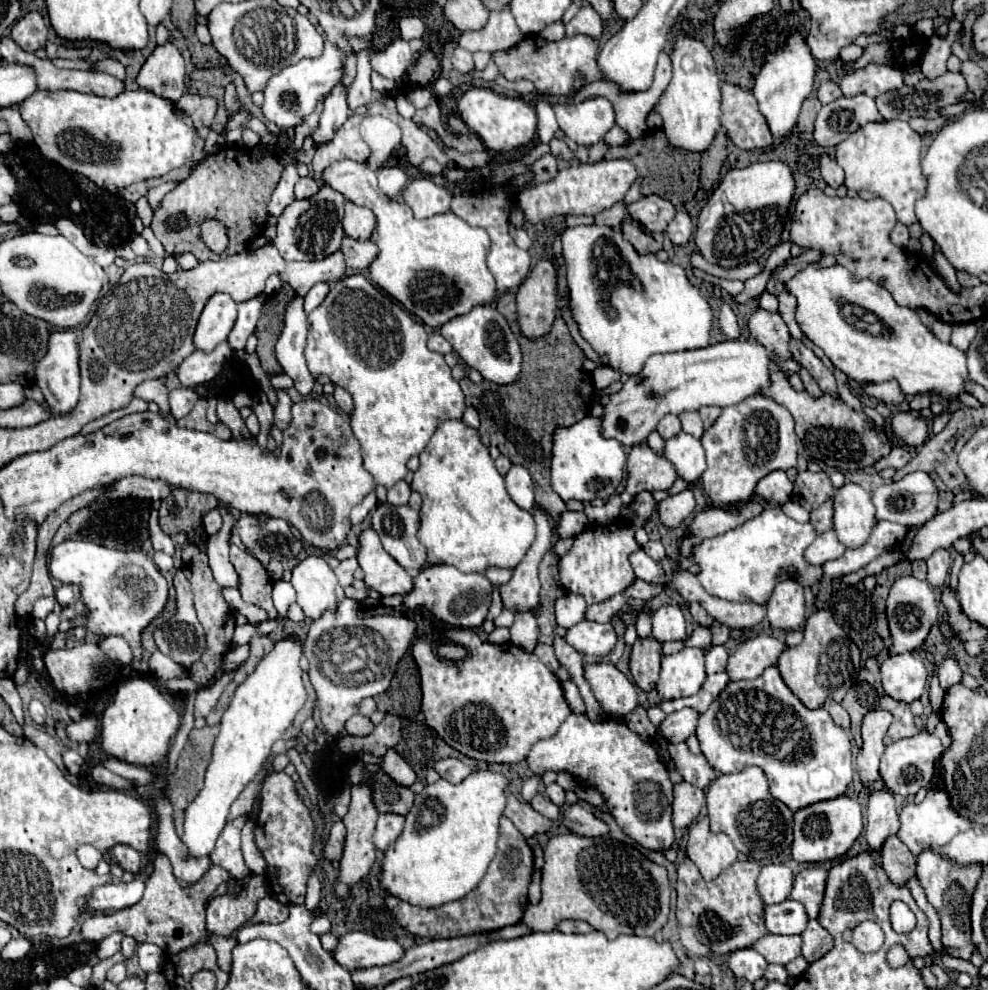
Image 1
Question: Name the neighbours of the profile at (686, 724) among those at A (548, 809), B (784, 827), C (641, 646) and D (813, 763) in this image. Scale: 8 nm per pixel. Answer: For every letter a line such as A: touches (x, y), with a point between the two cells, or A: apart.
A: apart
B: apart
C: apart
D: touches (697, 723)

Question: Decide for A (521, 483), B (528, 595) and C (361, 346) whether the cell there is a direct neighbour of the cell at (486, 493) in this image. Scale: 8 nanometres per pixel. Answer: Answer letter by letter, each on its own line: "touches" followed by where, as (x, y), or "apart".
A: touches (511, 498)
B: touches (532, 541)
C: touches (434, 432)

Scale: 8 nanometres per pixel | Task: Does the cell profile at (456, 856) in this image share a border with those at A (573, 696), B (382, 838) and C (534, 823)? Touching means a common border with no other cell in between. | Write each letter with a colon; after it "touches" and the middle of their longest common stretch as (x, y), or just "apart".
A: apart
B: touches (399, 836)
C: touches (506, 802)

